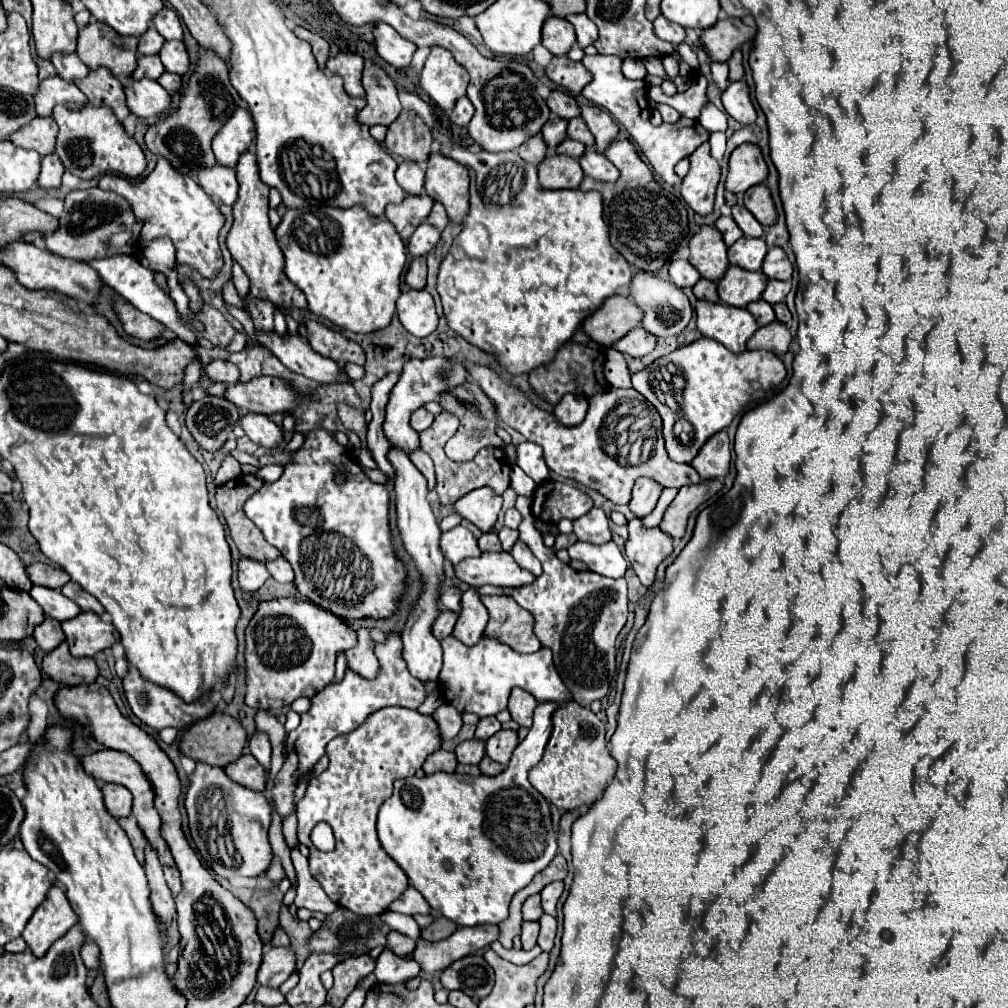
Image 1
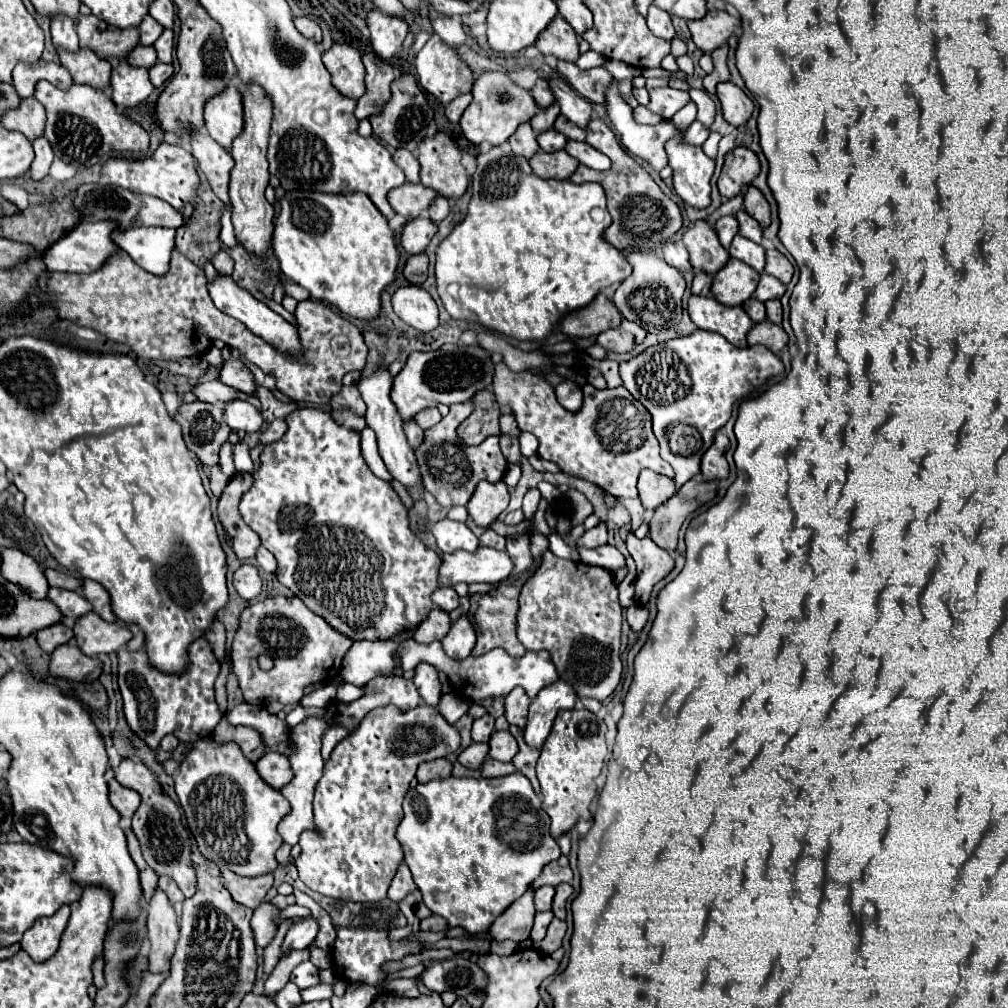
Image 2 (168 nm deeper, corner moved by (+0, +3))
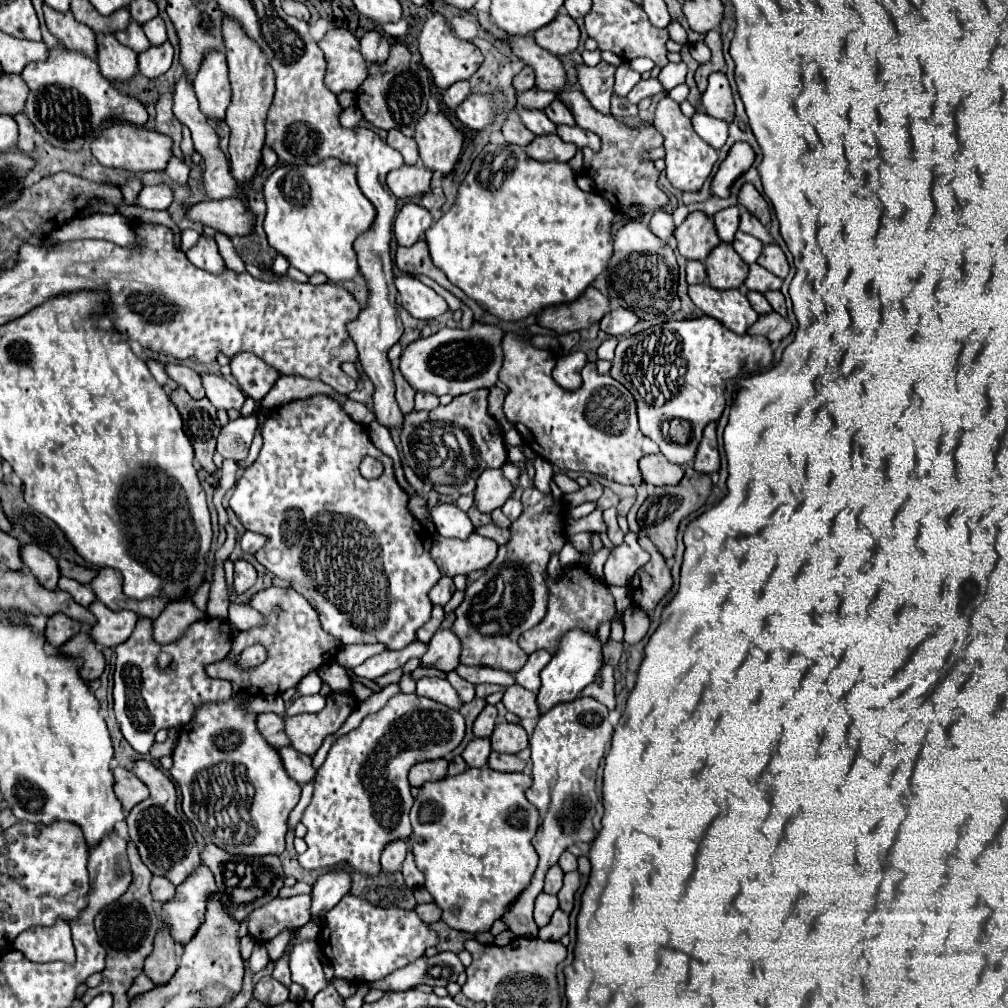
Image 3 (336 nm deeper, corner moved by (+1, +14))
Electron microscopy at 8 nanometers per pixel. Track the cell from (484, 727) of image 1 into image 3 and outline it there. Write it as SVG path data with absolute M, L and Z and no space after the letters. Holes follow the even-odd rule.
M488 704L474 722L474 736L476 738L488 738L496 726L496 716L498 716L496 706Z

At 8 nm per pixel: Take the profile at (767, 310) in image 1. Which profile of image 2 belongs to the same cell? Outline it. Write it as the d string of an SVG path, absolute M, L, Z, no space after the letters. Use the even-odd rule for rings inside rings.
M751 297L751 299L743 305L743 309L747 311L747 315L749 315L755 323L761 323L761 321L765 319L765 303L761 303L761 301L755 299L755 297Z

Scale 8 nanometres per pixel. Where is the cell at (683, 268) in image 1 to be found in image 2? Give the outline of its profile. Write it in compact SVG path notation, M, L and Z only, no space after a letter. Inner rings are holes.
M673 241L665 243L665 245L663 245L663 259L665 259L669 265L673 265L675 269L679 269L681 273L683 273L683 271L693 271L693 265L691 265L691 261L689 261L689 253L687 253L687 249L685 249L683 245L679 245L679 243L673 243Z

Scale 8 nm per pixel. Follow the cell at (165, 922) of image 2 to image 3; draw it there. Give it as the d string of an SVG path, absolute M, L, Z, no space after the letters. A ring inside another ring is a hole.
M160 928L158 936L154 940L152 956L148 956L148 960L144 962L144 974L156 986L168 984L178 968L180 954L182 954L182 950L178 950L176 944L172 944L172 940L168 940L168 936L164 936L164 928Z

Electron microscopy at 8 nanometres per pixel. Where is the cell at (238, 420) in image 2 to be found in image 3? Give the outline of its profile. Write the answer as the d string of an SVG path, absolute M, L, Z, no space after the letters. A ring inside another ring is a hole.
M200 374L206 398L216 406L216 408L242 408L244 404L244 394L240 392L238 386L230 384L228 380L224 380L220 374Z

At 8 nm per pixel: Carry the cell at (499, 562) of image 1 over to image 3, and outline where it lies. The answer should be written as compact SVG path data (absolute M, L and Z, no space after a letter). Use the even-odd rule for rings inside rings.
M476 532L466 540L436 536L432 544L432 558L444 576L470 574L486 568L496 558L498 544Z

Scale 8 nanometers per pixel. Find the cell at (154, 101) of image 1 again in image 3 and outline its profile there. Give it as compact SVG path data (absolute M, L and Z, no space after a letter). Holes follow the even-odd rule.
M102 34L96 38L96 62L100 72L108 80L128 80L136 74L136 52L122 46L114 34Z

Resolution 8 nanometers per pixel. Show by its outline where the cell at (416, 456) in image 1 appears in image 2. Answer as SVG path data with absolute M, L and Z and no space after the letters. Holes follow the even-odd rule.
M415 421L405 423L405 425L403 425L403 429L405 429L405 435L407 435L409 445L411 445L413 449L417 449L417 447L423 443L423 429L421 429L421 427L417 427L417 423L415 423Z

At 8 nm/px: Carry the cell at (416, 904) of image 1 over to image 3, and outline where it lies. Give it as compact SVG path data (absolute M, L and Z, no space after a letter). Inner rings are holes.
M394 840L394 842L388 842L382 850L382 856L380 856L380 864L382 864L382 870L386 872L396 872L402 862L404 862L404 856L406 856L406 842L404 840Z

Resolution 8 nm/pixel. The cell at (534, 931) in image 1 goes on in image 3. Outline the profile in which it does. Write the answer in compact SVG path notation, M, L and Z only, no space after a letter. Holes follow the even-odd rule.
M538 894L536 902L534 902L534 920L538 926L546 926L554 914L554 910L558 910L558 898L550 896L550 894Z

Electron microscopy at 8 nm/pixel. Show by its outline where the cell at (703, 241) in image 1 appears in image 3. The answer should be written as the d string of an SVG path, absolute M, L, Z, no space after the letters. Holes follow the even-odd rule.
M692 212L688 218L674 230L678 252L686 260L700 260L704 262L706 256L720 244L716 234L714 222L704 212Z

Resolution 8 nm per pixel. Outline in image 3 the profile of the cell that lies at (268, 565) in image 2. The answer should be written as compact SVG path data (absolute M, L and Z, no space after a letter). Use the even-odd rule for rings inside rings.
M244 532L240 536L240 548L242 552L248 552L248 554L254 554L258 548L264 546L264 536L260 534L254 534L254 532Z

